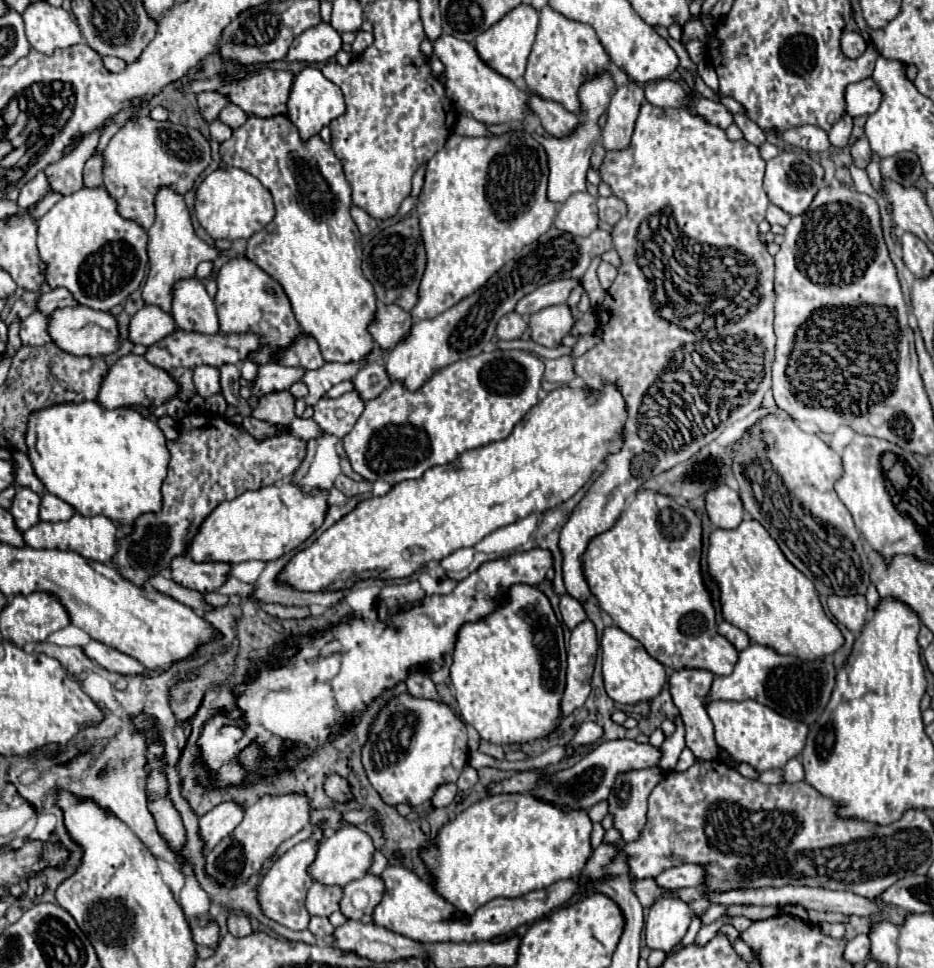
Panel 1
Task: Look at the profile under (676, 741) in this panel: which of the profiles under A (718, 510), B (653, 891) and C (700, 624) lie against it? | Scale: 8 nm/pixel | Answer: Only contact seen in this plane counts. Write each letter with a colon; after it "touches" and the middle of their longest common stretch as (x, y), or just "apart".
A: apart
B: apart
C: apart

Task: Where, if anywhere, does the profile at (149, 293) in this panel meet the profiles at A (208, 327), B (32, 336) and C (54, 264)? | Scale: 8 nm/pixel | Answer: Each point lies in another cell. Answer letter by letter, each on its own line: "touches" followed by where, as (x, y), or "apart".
A: touches (172, 289)
B: apart
C: touches (147, 257)

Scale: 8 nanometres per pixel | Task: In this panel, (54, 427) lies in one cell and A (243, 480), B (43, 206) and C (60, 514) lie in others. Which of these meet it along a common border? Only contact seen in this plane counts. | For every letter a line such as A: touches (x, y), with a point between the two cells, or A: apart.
A: touches (160, 487)
B: apart
C: touches (62, 500)

